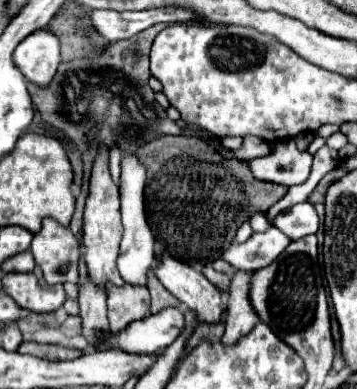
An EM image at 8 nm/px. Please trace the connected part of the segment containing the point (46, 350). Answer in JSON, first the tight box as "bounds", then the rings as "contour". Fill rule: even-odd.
{"bounds":[18,342,82,360],"contour":[[[22,342],[18,352],[20,354],[32,354],[32,356],[46,358],[46,360],[74,360],[82,354],[80,350],[72,350],[72,348],[66,348],[66,346],[38,344],[38,342]]]}

